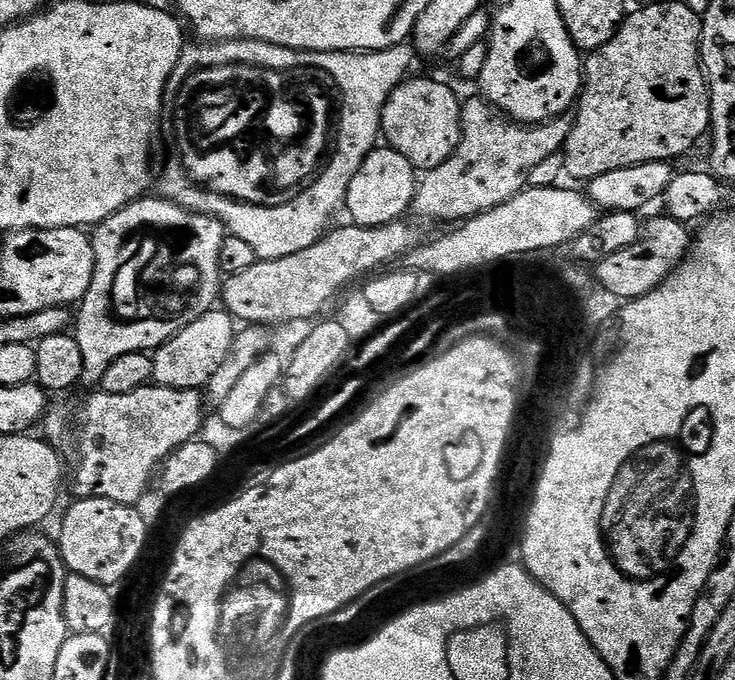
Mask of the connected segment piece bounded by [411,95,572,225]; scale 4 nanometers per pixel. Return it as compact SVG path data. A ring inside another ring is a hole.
M476 96L465 99L460 105L460 141L454 154L450 154L442 166L429 168L419 177L411 211L424 220L441 220L451 225L489 212L494 206L502 206L502 202L529 187L528 179L534 166L557 155L568 140L571 119L553 118L542 124L518 124L489 100Z

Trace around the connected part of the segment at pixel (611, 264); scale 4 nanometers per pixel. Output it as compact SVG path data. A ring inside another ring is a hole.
M661 214L645 223L646 235L634 246L608 255L596 266L597 283L607 292L626 300L636 300L659 288L681 261L687 259L692 246L689 227L667 214ZM648 232L650 235L648 235Z

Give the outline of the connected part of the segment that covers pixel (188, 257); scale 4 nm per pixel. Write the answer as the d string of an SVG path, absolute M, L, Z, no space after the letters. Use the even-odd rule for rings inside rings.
M145 195L143 198L133 200L122 210L118 210L110 218L106 218L101 224L95 225L91 233L92 245L94 246L94 278L90 282L90 290L78 305L78 311L74 316L74 335L78 347L82 350L82 366L84 367L83 383L99 385L102 374L106 374L106 366L114 362L114 358L122 358L122 354L134 354L135 352L151 353L153 350L163 346L174 334L178 334L190 322L202 318L206 313L217 307L222 296L222 273L220 270L220 255L222 254L222 242L226 235L224 223L217 220L215 216L204 216L201 212L192 212L189 208L178 206L172 200L165 200L159 195Z

